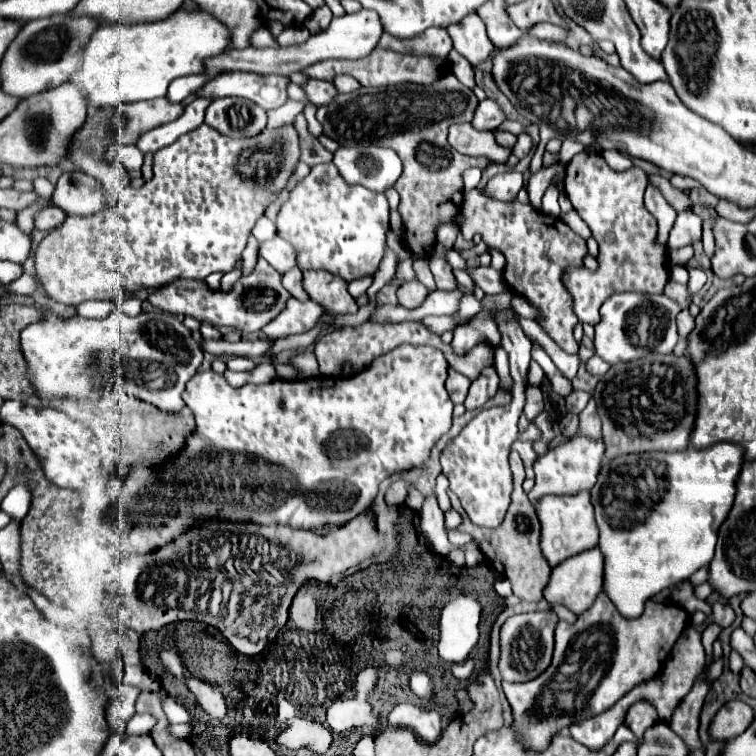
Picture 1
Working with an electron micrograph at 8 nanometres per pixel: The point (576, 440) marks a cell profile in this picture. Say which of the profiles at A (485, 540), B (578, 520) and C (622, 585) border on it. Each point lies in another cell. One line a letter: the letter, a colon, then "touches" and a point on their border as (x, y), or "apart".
A: touches (531, 502)
B: touches (559, 495)
C: touches (596, 475)

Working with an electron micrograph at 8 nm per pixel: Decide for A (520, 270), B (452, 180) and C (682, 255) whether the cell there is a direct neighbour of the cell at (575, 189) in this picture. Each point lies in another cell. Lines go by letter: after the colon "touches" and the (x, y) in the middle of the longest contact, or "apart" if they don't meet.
A: touches (569, 292)
B: apart
C: touches (667, 256)

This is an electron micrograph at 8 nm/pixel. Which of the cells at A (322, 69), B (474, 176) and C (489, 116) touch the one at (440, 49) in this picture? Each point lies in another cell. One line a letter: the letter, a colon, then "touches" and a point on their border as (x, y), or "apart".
A: touches (411, 54)
B: apart
C: apart

